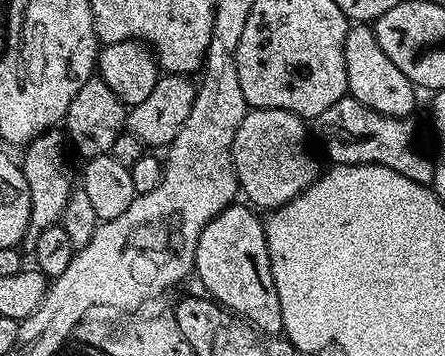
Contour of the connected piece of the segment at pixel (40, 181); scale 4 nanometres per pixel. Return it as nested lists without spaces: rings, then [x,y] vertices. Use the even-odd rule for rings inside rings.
[[[48,131],[26,146],[25,155],[21,157],[21,168],[26,182],[29,183],[31,201],[30,223],[21,242],[24,254],[34,254],[37,238],[41,235],[41,231],[58,224],[63,216],[73,188],[73,182],[69,179],[71,169],[67,163],[65,151],[67,152],[67,147],[64,136],[57,131]]]

